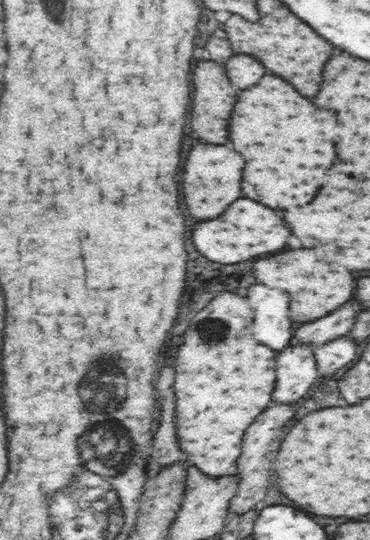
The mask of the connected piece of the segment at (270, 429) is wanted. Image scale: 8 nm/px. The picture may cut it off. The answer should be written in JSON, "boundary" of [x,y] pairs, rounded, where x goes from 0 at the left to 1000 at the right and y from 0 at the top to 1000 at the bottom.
{"boundary":[[[751,750],[751,754],[730,754],[719,757],[681,787],[676,794],[665,794],[659,817],[654,817],[654,843],[643,846],[643,876],[646,893],[641,898],[638,917],[627,920],[619,931],[619,950],[630,954],[654,954],[686,943],[692,931],[703,931],[724,909],[730,898],[730,857],[724,857],[724,843],[735,839],[735,820],[751,813],[751,806],[762,802],[762,791],[778,783],[778,776],[795,772],[795,761],[784,750]]]}

